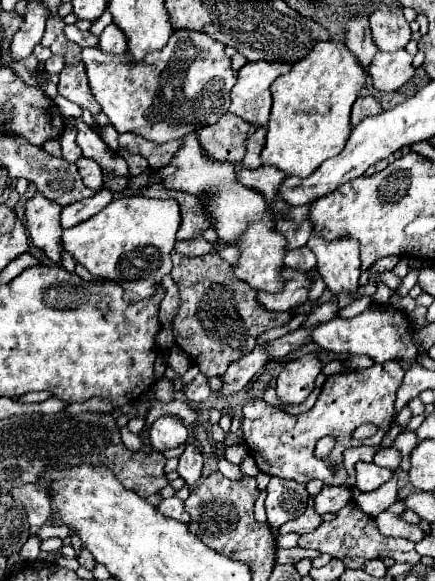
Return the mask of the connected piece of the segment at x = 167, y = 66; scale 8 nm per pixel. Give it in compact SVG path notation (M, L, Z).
M176 29L166 47L142 61L130 61L126 55L110 57L98 47L82 49L82 61L94 97L118 133L132 131L154 143L168 143L192 129L212 125L228 113L236 71L232 71L230 57L224 51L226 45L208 33Z

